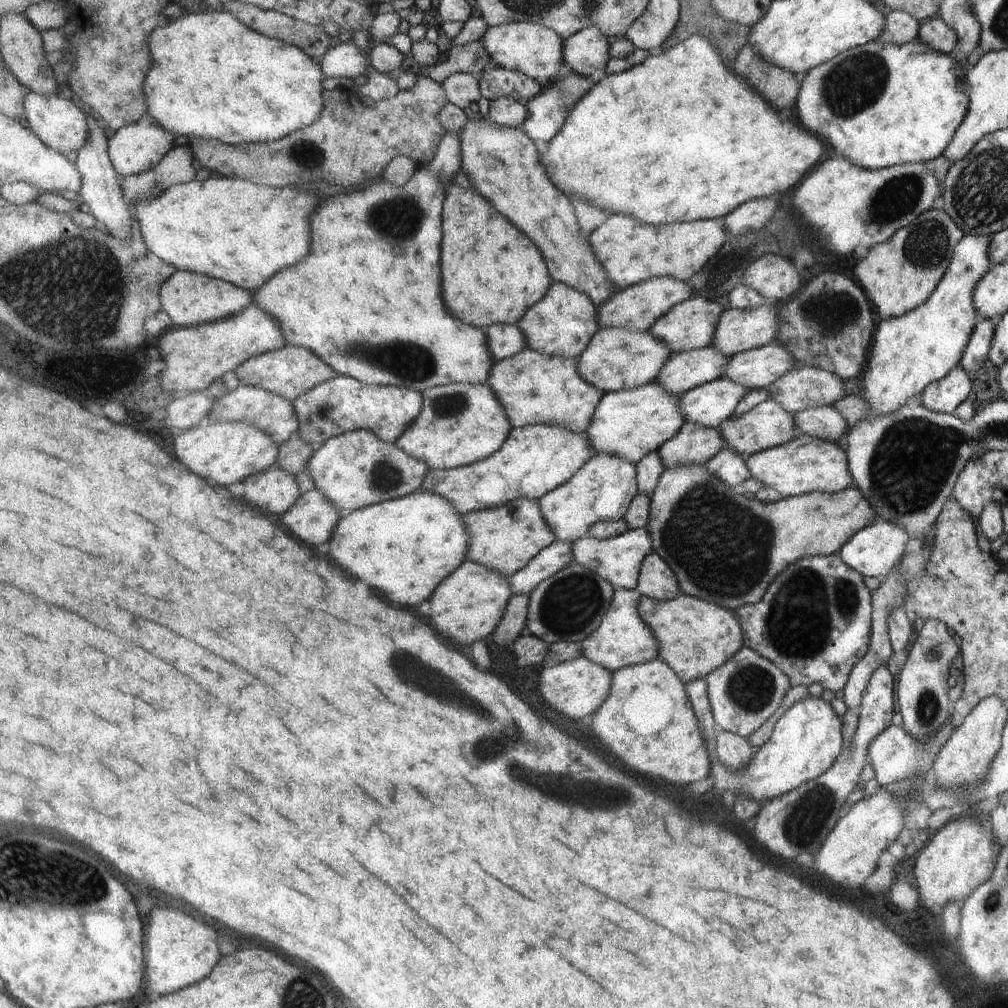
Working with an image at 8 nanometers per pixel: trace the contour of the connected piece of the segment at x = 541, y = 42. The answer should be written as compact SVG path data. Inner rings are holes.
M511 22L490 27L481 40L495 65L530 76L544 87L552 86L563 70L565 42L566 39L555 30L532 22Z

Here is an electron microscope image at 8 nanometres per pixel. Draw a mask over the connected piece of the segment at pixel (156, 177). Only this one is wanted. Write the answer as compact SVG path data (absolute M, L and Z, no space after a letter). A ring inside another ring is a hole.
M186 144L174 146L155 168L122 178L122 186L128 202L143 202L159 198L173 184L195 180L197 172L193 168L193 150Z

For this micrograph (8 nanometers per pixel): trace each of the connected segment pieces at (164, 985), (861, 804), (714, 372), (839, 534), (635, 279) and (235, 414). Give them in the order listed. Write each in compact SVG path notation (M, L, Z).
M155 908L147 926L147 982L150 996L167 996L193 986L211 976L215 964L221 960L217 932L197 922L193 916L171 908Z
M877 790L875 794L858 800L845 808L835 826L827 833L823 844L815 854L815 872L827 878L831 884L843 888L859 888L863 880L875 870L879 854L891 846L903 826L905 804L891 796L887 790Z
M715 348L674 353L654 382L659 382L667 392L681 396L723 376L728 363L729 357Z
M687 464L687 466L677 466L677 468L669 468L669 470L663 471L659 479L659 484L657 488L655 488L655 494L652 496L651 520L649 520L646 529L651 533L654 552L659 553L659 556L662 556L663 560L666 560L667 564L670 564L673 572L675 572L675 576L677 576L677 580L679 580L679 586L681 586L682 594L734 611L736 608L758 603L759 600L762 599L761 594L764 595L766 592L765 588L769 586L771 580L773 580L787 564L793 564L793 562L797 562L797 560L801 560L801 558L809 558L809 556L836 554L839 548L841 548L855 532L867 526L867 524L871 524L874 519L875 512L873 512L873 508L869 506L869 502L861 496L861 492L859 492L857 488L851 486L831 494L821 494L820 492L813 491L809 494L794 497L780 497L777 502L764 503L755 498L747 499L743 495L733 494L729 486L723 484L723 481L719 480L719 478L715 478L713 474L709 474L707 469L703 468L703 465L689 466L689 464Z
M611 214L588 239L611 282L620 291L657 277L689 280L703 270L703 264L721 248L725 236L723 217L653 226L631 216Z
M239 384L238 387L216 399L209 410L209 419L213 424L225 424L225 422L239 422L249 424L249 426L257 426L263 432L267 432L277 446L281 446L288 441L299 428L299 420L295 416L295 408L293 402L285 400L283 396L277 396L273 392L267 392L263 388L255 388L254 386L245 386Z

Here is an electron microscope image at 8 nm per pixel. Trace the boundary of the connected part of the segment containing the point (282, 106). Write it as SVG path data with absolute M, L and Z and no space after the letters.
M217 10L188 14L169 22L151 36L155 60L147 74L143 92L147 116L176 135L190 139L221 140L225 144L266 143L289 136L291 132L311 126L325 110L325 72L301 48L263 36L247 28L229 12Z

